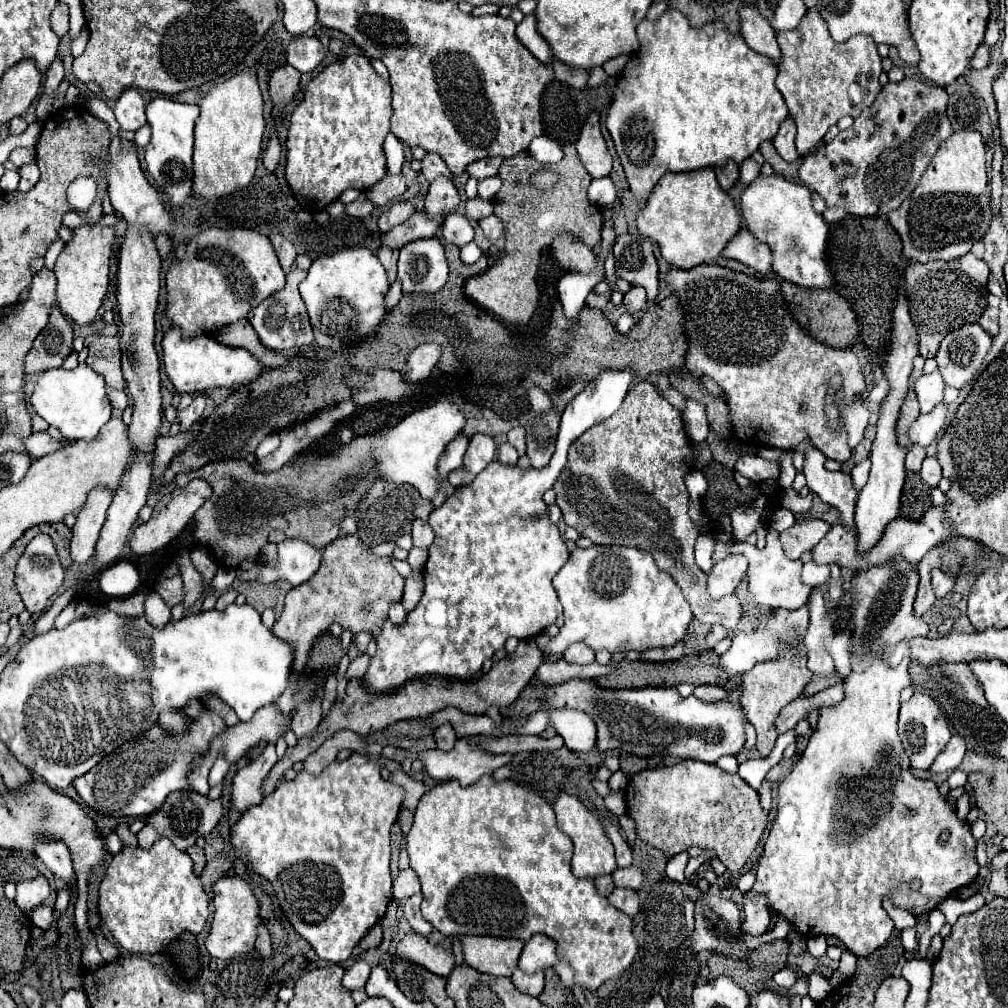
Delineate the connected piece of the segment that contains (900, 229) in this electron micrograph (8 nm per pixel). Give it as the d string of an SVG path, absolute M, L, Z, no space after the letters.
M960 130L946 138L914 192L902 200L888 218L902 238L904 256L914 262L946 260L968 254L972 244L984 236L992 220L986 154L980 132Z

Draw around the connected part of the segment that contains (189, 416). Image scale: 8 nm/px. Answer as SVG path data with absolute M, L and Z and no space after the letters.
M198 394L198 396L194 396L194 400L192 400L192 404L188 408L178 410L178 416L172 422L172 426L170 426L170 434L180 434L180 432L188 430L194 422L198 422L202 418L204 404L206 404L204 402L204 394Z

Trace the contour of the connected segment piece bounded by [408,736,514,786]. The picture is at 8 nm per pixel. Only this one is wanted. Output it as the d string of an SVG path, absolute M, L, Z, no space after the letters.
M470 736L470 738L458 738L456 746L450 752L442 752L442 750L422 750L422 752L412 752L408 754L408 758L418 758L424 762L424 768L428 772L428 776L432 776L434 780L460 780L462 786L474 784L480 780L480 776L484 774L492 774L496 768L508 764L512 760L514 754L490 754L482 748L482 736Z

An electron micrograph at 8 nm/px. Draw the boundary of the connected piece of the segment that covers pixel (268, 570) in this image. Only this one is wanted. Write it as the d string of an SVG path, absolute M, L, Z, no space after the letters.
M286 538L276 546L276 562L263 566L258 575L260 582L269 584L277 580L286 580L294 587L306 582L318 572L322 550L314 548L310 542L302 538Z

